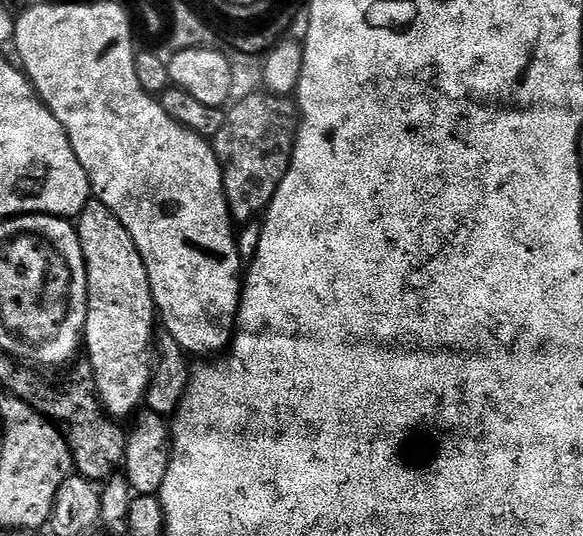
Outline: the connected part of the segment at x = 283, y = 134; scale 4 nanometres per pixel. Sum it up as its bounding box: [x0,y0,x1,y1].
[214,92,297,223]

